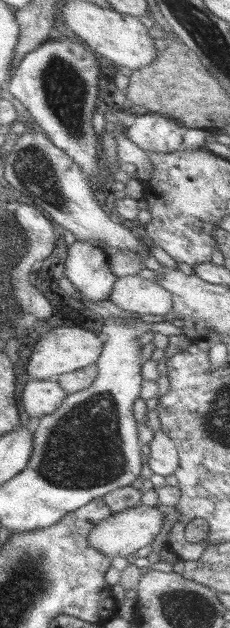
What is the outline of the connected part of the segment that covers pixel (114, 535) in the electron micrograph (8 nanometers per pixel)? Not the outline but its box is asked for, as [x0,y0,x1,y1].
[87,506,164,561]

